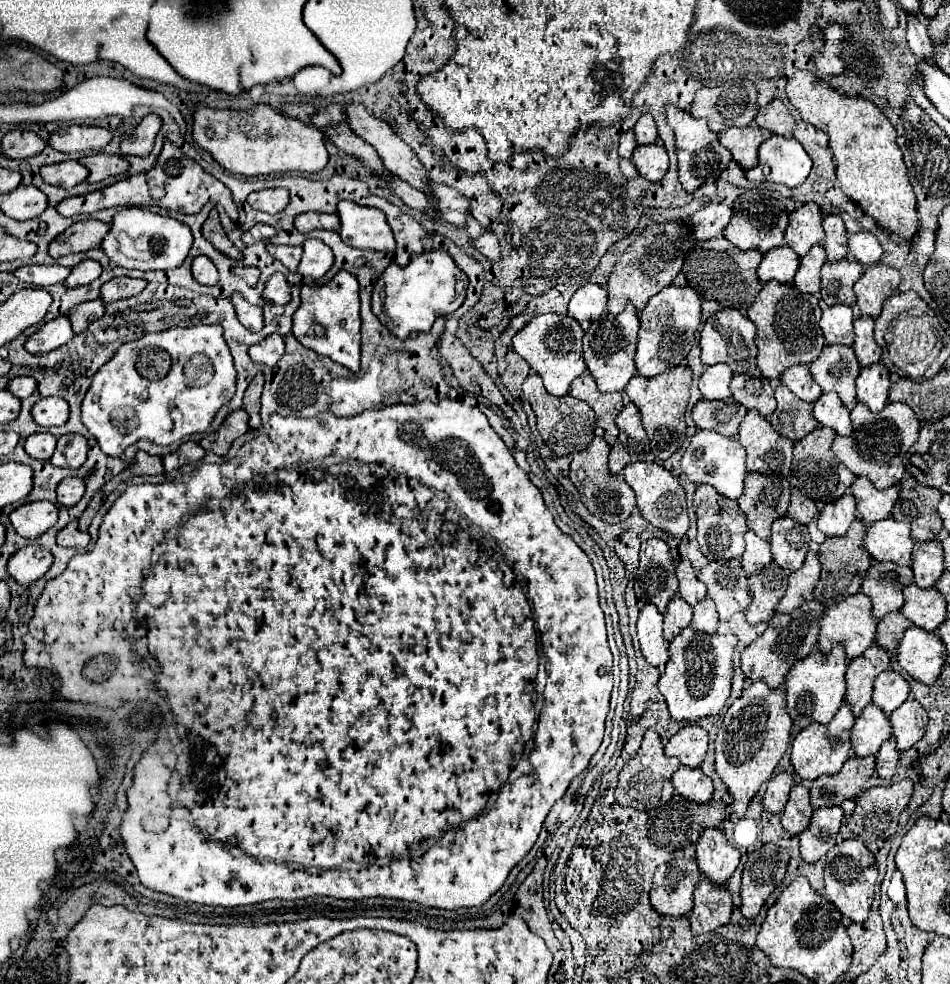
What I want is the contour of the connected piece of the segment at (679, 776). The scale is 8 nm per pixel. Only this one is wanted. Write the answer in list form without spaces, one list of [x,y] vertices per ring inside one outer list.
[[[680,766],[674,776],[672,776],[672,786],[674,786],[674,792],[692,800],[692,802],[698,802],[698,804],[704,804],[712,798],[712,780],[700,770],[700,768],[684,768]]]

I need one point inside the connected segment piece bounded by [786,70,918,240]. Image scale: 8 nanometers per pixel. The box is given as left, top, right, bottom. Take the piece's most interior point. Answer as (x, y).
(869, 166)

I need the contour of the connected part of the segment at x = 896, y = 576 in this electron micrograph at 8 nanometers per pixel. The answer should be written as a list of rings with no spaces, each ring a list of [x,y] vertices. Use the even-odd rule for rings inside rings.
[[[872,562],[860,590],[872,600],[872,616],[880,620],[890,612],[900,610],[904,604],[902,590],[908,584],[912,584],[912,568],[896,566],[892,562]]]

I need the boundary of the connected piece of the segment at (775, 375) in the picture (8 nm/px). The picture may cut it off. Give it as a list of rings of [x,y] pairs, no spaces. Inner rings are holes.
[[[776,280],[766,282],[754,304],[748,308],[748,318],[756,324],[756,366],[768,380],[778,380],[780,374],[794,364],[810,364],[824,348],[824,336],[820,328],[820,304],[814,294],[802,294],[792,284],[780,284]]]

